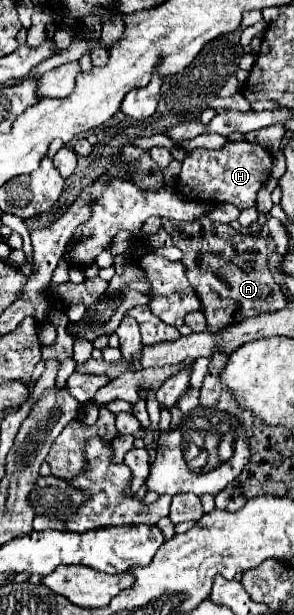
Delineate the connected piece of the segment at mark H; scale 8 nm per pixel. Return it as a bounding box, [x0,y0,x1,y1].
[175,140,273,210]

